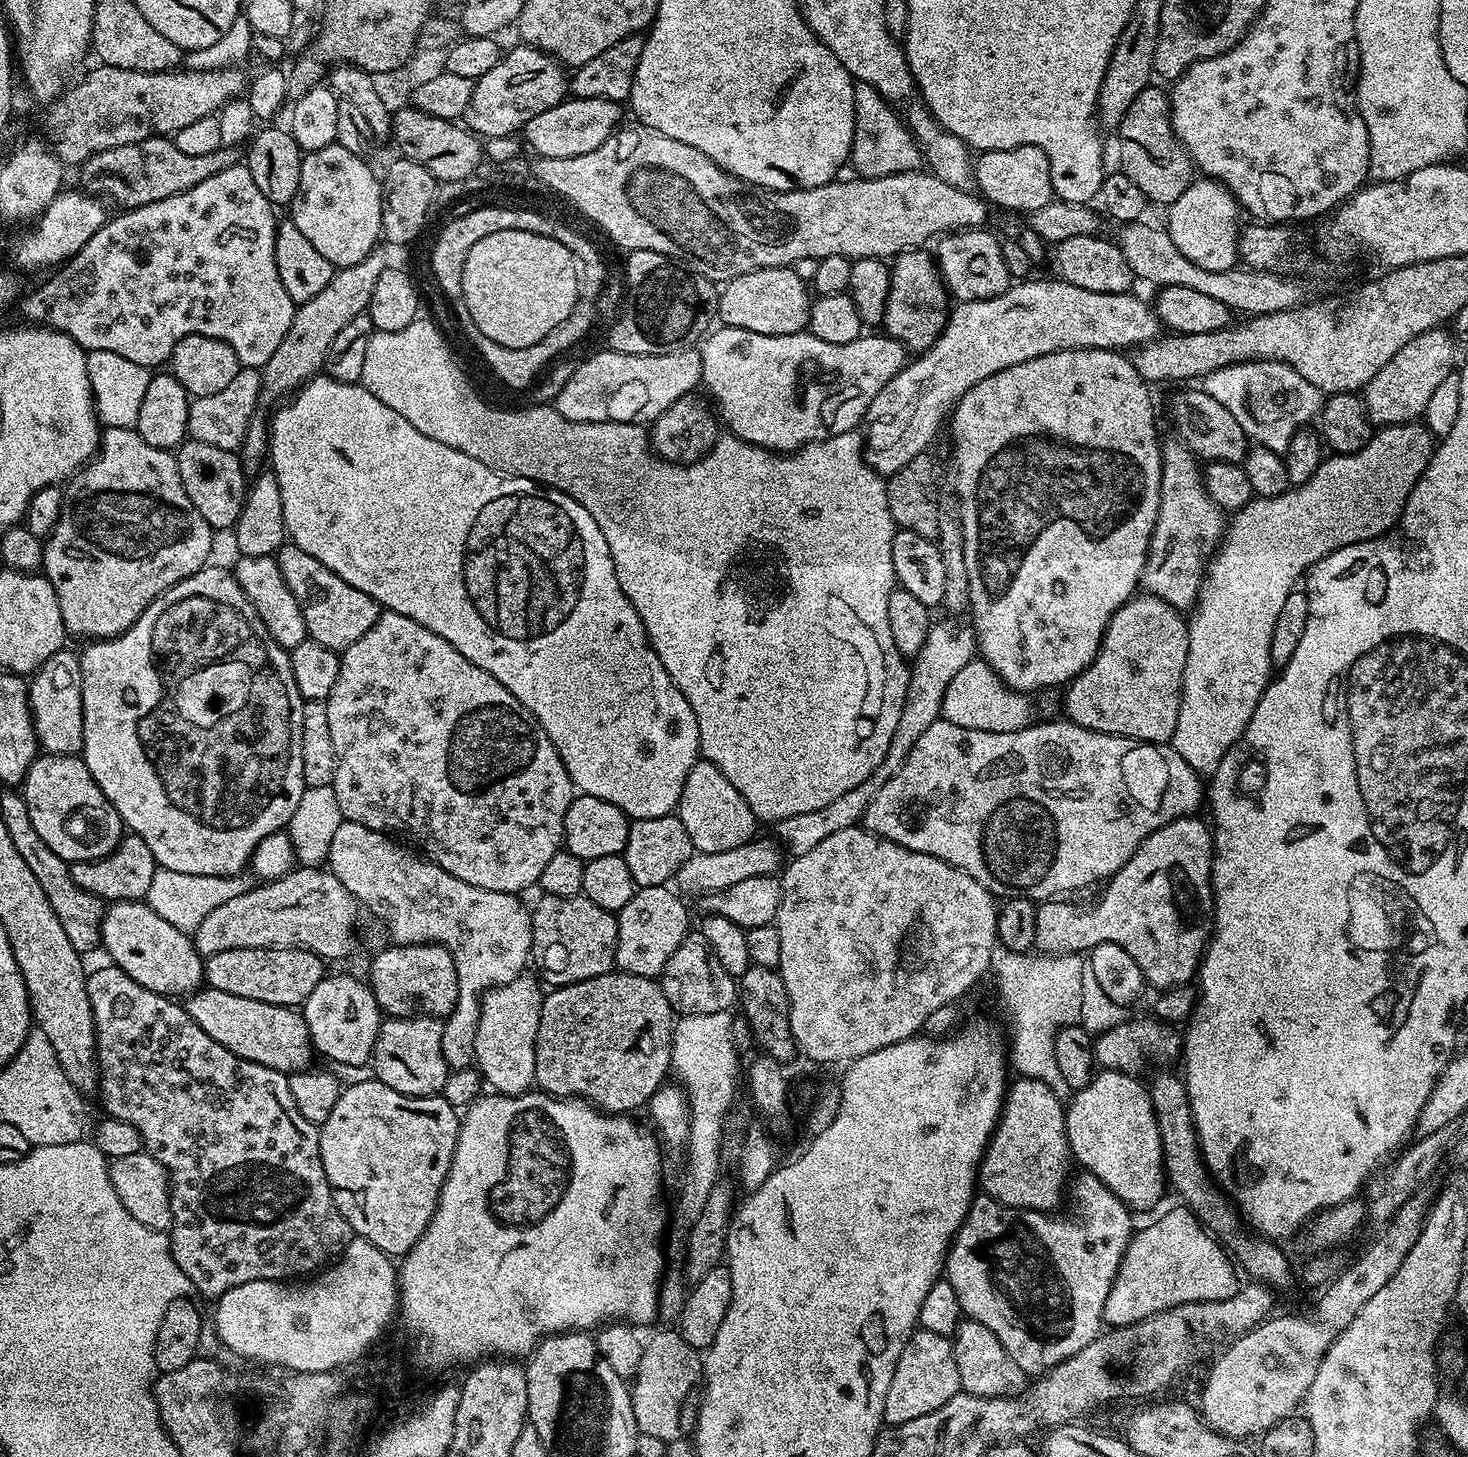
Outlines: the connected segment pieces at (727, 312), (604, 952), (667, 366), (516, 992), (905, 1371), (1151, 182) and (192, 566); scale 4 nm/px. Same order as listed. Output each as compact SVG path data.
M795 267L759 268L723 285L718 296L718 320L721 325L757 334L792 335L807 329L809 307L809 285L798 278Z
M583 896L539 897L532 914L532 955L534 964L540 967L539 979L548 986L573 984L586 978L598 978L598 974L613 971L616 962L618 926L613 913L594 906Z
M695 347L680 352L639 356L611 350L596 352L572 372L572 377L560 388L554 407L562 418L575 424L590 422L626 422L643 424L654 422L682 394L697 391L703 378L702 358Z
M521 974L518 979L511 980L508 984L488 989L481 997L478 1034L475 1035L474 1040L474 1064L483 1081L487 1085L489 1083L493 1087L491 1089L499 1095L518 1096L526 1092L536 1079L537 1032L538 1022L541 1021L541 1002L544 994L538 988L537 979L527 976Z
M917 1330L906 1342L894 1366L894 1378L890 1378L890 1391L886 1393L884 1424L902 1424L922 1414L930 1414L930 1410L938 1410L938 1406L950 1402L950 1398L959 1391L958 1362L954 1362L951 1339L942 1334Z
M1155 86L1144 88L1138 94L1138 98L1134 98L1134 102L1130 102L1130 110L1126 110L1126 114L1122 118L1118 135L1120 135L1119 171L1124 172L1126 178L1130 178L1130 182L1134 182L1134 186L1138 186L1138 190L1142 190L1142 194L1153 205L1170 205L1190 187L1194 179L1194 165L1188 157L1184 143L1176 136L1172 125L1170 96L1165 89L1163 92L1162 89L1155 88Z
M81 471L75 473L67 481L64 488L64 505L62 514L54 526L54 530L44 540L44 567L42 574L54 586L54 594L58 598L58 610L62 610L62 622L64 631L69 637L81 636L84 642L97 640L111 640L113 636L120 636L134 622L138 622L140 615L154 603L167 588L172 588L178 582L194 575L199 568L209 563L208 555L212 552L212 536L214 530L194 510L194 502L186 498L186 490L182 490L182 484L172 484L168 476L84 476Z

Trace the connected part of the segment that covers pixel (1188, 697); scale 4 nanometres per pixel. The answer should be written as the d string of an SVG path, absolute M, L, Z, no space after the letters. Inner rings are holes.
M1413 422L1407 424L1396 424L1388 427L1381 427L1354 454L1329 455L1324 458L1318 470L1316 470L1309 481L1304 484L1297 484L1289 487L1288 491L1280 493L1274 497L1254 498L1250 503L1245 504L1243 508L1235 509L1236 516L1227 521L1226 531L1216 549L1212 553L1204 573L1204 579L1200 581L1200 590L1196 593L1195 608L1188 620L1188 649L1186 650L1186 668L1182 674L1182 690L1180 691L1180 705L1178 706L1178 726L1174 726L1174 734L1170 741L1170 747L1175 750L1186 762L1201 774L1211 774L1218 770L1222 758L1238 742L1238 738L1246 730L1250 718L1254 714L1254 706L1262 698L1262 694L1268 689L1270 681L1274 676L1274 665L1270 658L1270 634L1274 634L1274 621L1282 611L1282 605L1286 602L1288 595L1297 587L1296 579L1303 577L1312 563L1317 563L1319 559L1326 558L1326 554L1334 554L1342 546L1350 546L1354 542L1363 540L1372 540L1375 536L1382 536L1385 532L1392 531L1399 520L1418 478L1426 470L1434 451L1434 437L1423 423Z

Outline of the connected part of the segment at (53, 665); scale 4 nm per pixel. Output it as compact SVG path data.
M74 651L54 653L37 668L28 685L28 704L36 727L39 747L54 756L71 756L84 747L84 715L82 714L82 666Z

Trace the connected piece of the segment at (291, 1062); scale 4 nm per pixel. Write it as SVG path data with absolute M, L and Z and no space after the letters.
M207 986L191 993L186 1007L193 1022L202 1026L214 1042L250 1062L270 1066L285 1074L303 1072L313 1063L312 1039L303 1015L296 1008L283 1008L281 1004L267 1004L254 998L238 998L238 994L226 994L226 990Z

